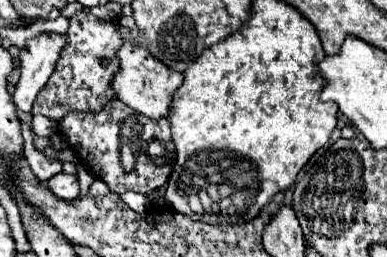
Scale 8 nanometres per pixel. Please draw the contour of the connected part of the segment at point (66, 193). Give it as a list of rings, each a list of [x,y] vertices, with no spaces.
[[[59,173],[47,181],[47,187],[51,189],[53,195],[57,195],[59,199],[65,199],[65,201],[73,201],[79,195],[79,181],[75,175]]]

